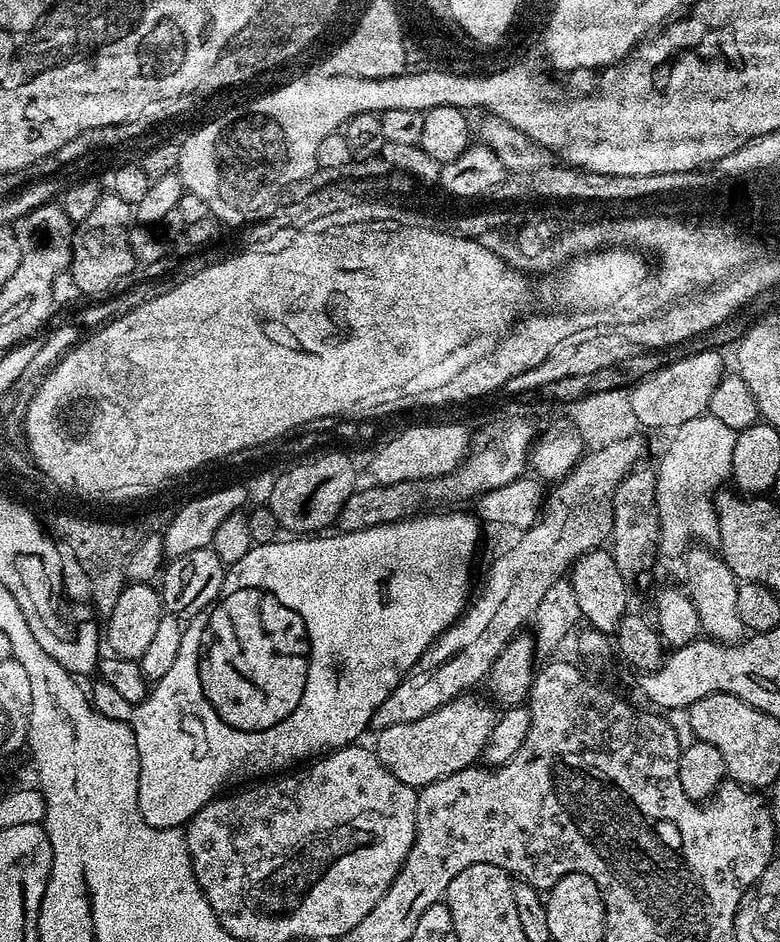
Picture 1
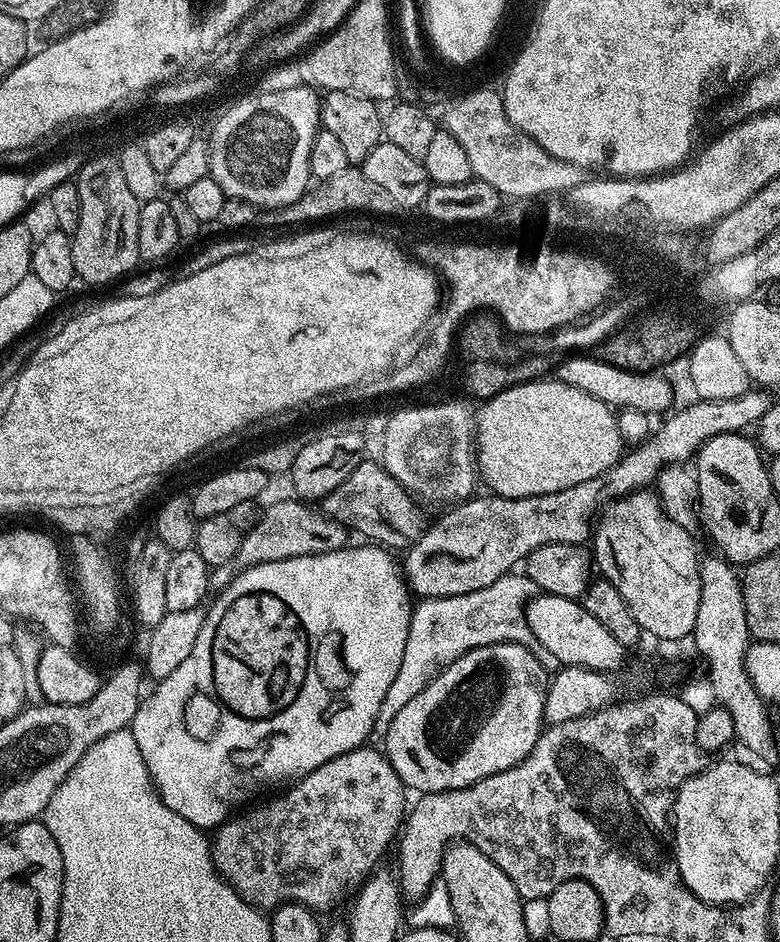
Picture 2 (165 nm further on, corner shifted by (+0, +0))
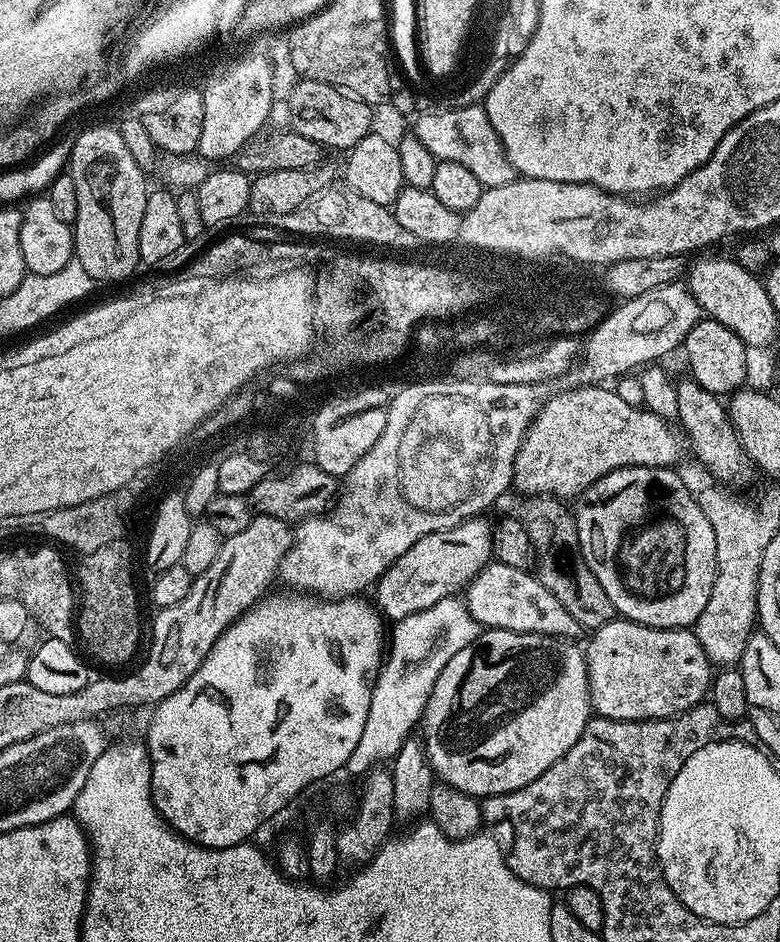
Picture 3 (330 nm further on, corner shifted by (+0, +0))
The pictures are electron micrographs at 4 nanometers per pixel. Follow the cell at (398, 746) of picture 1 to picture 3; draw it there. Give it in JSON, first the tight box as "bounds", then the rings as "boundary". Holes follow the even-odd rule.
{"bounds":[422,628,594,798],"boundary":[[[490,628],[481,631],[476,640],[470,642],[470,646],[458,650],[458,654],[454,654],[454,658],[450,658],[450,662],[446,662],[446,666],[442,666],[442,674],[438,674],[438,682],[434,682],[434,690],[430,690],[430,698],[424,707],[422,743],[433,773],[443,783],[477,798],[501,796],[507,792],[522,790],[522,786],[530,786],[530,782],[534,782],[534,778],[546,774],[546,770],[550,770],[550,766],[554,766],[554,762],[561,760],[570,750],[570,746],[574,746],[574,742],[578,742],[578,738],[586,730],[588,721],[594,716],[588,689],[586,652],[581,645],[579,648],[576,643],[575,639],[562,636],[543,636],[533,632],[511,632],[505,628]]]}

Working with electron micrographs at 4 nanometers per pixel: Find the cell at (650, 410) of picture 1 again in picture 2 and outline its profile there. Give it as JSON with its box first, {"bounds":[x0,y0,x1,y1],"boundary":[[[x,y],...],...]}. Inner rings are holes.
{"bounds":[555,354,673,414],"boundary":[[[576,354],[568,359],[565,359],[555,369],[555,379],[598,398],[603,404],[609,405],[613,409],[633,408],[647,414],[655,414],[654,412],[664,411],[667,413],[673,407],[673,405],[671,406],[672,388],[660,377],[663,375],[627,372],[621,368],[616,368],[613,364],[597,360],[588,354]]]}

